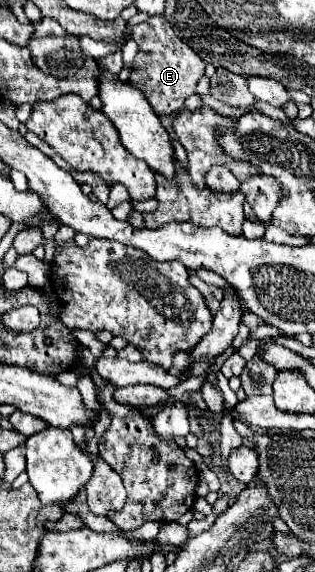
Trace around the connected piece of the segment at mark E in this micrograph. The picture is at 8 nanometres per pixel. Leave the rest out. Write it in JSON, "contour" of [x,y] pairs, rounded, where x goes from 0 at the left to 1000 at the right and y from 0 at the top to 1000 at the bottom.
{"contour":[[[489,28],[470,31],[470,38],[432,42],[419,49],[419,70],[438,77],[438,94],[419,108],[413,147],[451,157],[502,203],[578,192],[584,175],[616,164],[629,140],[648,133],[641,101],[552,59],[521,28]]]}

